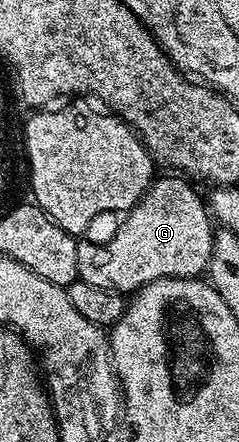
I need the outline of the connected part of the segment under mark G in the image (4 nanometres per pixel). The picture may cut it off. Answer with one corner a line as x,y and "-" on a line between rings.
165,174
162,178
154,179
150,184
149,189
145,191
140,202
130,208
128,212
124,213
121,225
113,232
113,237
110,238
106,244
85,244
85,242
78,243
77,253
79,254
79,262
77,263
77,275
83,282
87,282
91,286
99,286
103,290
111,290
112,292
120,292
122,294
132,294
141,288
144,284
150,284
156,280
163,278
197,278
202,275
209,267
209,259
211,258
211,250
213,249
213,238
215,235
215,224
211,219
211,213
207,207
206,201
203,196
200,196
195,189
194,185
188,179
182,178
177,174

